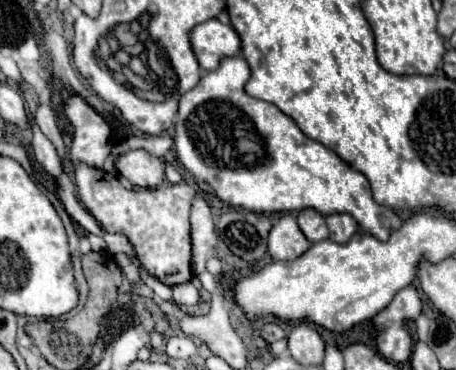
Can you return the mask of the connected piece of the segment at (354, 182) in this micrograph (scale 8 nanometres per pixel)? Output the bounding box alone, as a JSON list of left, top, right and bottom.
[175,56,403,242]

